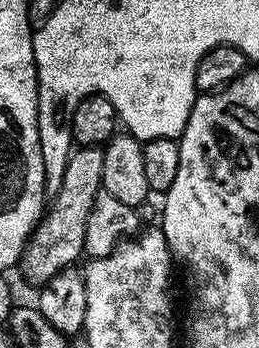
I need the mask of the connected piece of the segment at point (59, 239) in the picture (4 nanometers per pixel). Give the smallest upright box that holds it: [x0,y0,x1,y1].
[21,147,103,287]

